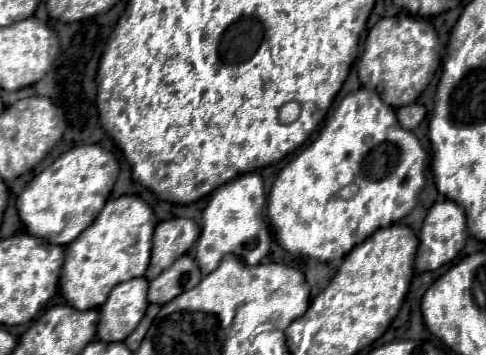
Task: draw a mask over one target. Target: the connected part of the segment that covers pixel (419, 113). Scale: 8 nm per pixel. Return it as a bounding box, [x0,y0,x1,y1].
[396,104,426,130]

